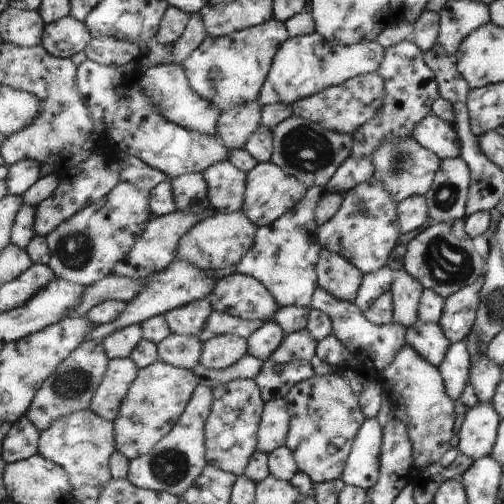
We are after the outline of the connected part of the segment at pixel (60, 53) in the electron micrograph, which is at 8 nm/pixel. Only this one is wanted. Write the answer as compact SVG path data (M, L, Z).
M72 14L47 25L43 45L54 56L72 58L79 52L86 53L93 39L87 22L78 20Z

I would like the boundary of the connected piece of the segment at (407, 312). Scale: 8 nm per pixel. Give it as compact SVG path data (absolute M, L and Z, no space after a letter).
M403 269L396 272L390 292L393 296L393 322L408 330L418 321L418 304L424 294L424 286L417 278Z

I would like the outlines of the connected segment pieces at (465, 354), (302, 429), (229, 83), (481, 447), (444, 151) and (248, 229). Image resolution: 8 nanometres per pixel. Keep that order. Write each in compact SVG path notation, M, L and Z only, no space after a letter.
M465 341L450 343L444 362L437 367L445 380L446 392L455 403L465 392L470 378L470 351Z
M337 372L312 375L295 384L285 396L288 402L290 423L285 445L293 452L300 471L317 482L338 480L348 462L350 446L356 441L365 416L354 396L353 388Z
M276 18L256 27L234 31L230 36L216 38L209 35L184 64L192 88L222 111L258 100L274 55L288 37L285 23Z
M476 403L464 413L464 422L458 432L457 448L473 461L490 456L496 446L497 429L501 417L491 404Z
M432 113L416 124L411 135L418 144L437 153L442 161L461 156L461 140L453 124L446 124L441 117Z
M241 210L233 213L215 213L214 216L196 224L188 234L184 234L178 246L176 260L190 260L205 271L235 268L250 248L253 248L257 227Z

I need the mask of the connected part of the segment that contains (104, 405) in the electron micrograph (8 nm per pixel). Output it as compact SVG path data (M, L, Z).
M132 357L113 359L91 409L102 418L115 421L140 374L141 368Z

